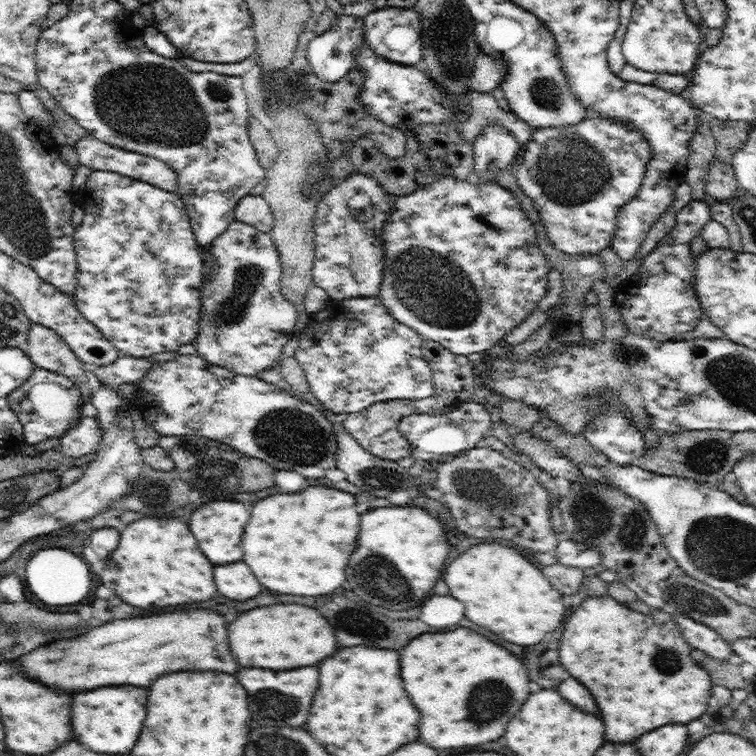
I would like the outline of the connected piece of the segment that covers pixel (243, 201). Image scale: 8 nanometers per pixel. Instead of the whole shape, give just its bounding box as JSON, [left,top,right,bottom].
[235,194,274,234]

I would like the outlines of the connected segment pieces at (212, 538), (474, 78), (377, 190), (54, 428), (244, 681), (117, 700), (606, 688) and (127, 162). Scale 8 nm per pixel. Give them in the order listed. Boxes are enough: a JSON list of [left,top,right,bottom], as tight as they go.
[[190,500,250,564],[469,50,507,93],[313,172,394,300],[8,367,87,445],[238,668,318,728],[72,686,146,754],[560,596,714,742],[75,134,177,193]]

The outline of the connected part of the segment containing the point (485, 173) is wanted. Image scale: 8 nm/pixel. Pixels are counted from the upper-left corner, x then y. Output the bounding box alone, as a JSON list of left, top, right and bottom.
[473,123,522,180]

